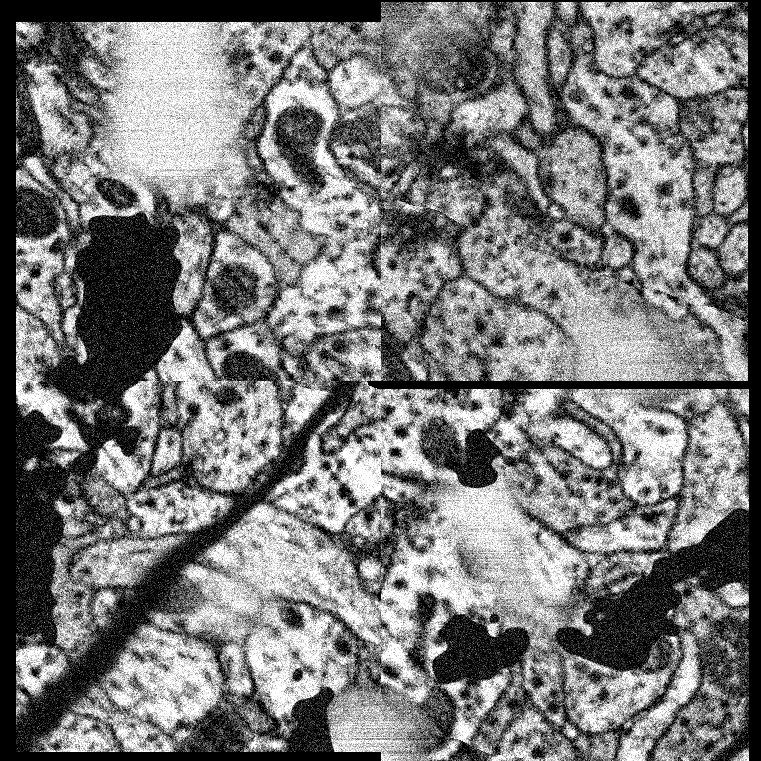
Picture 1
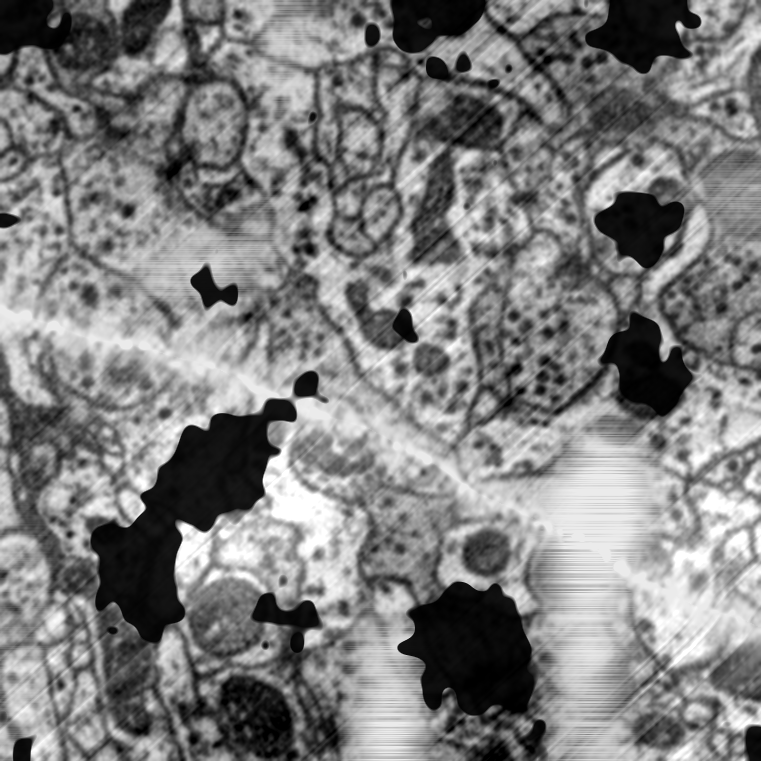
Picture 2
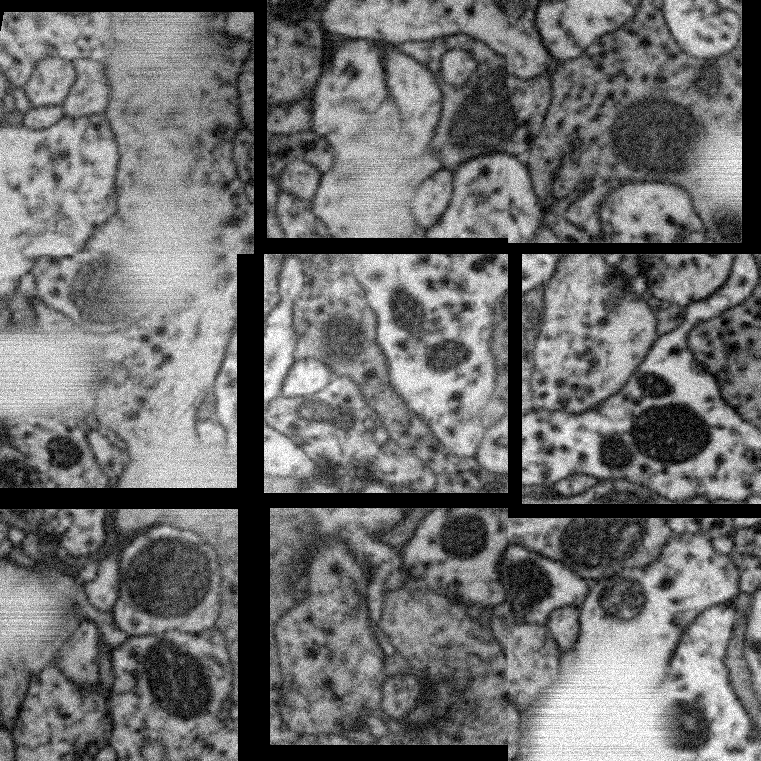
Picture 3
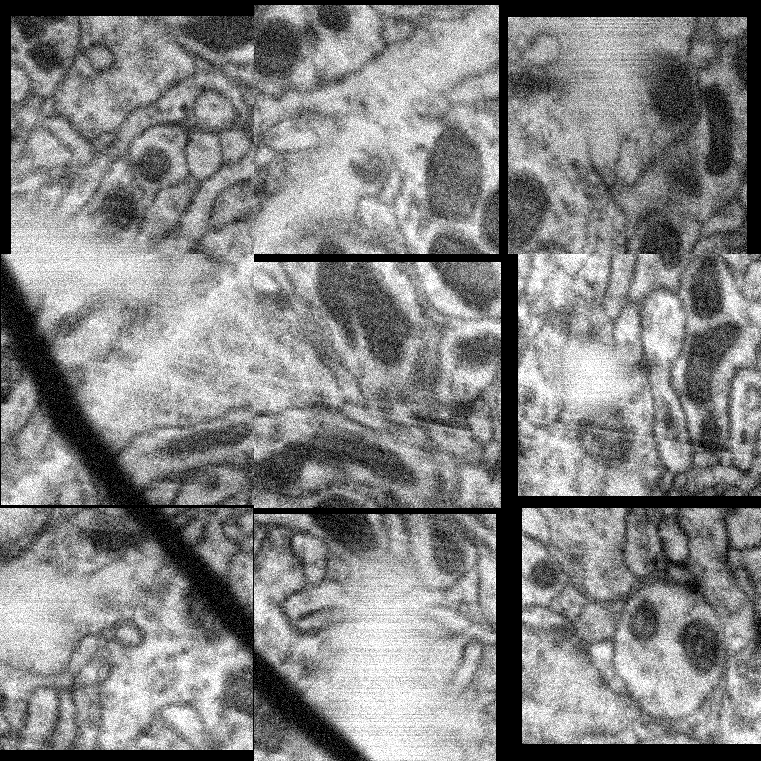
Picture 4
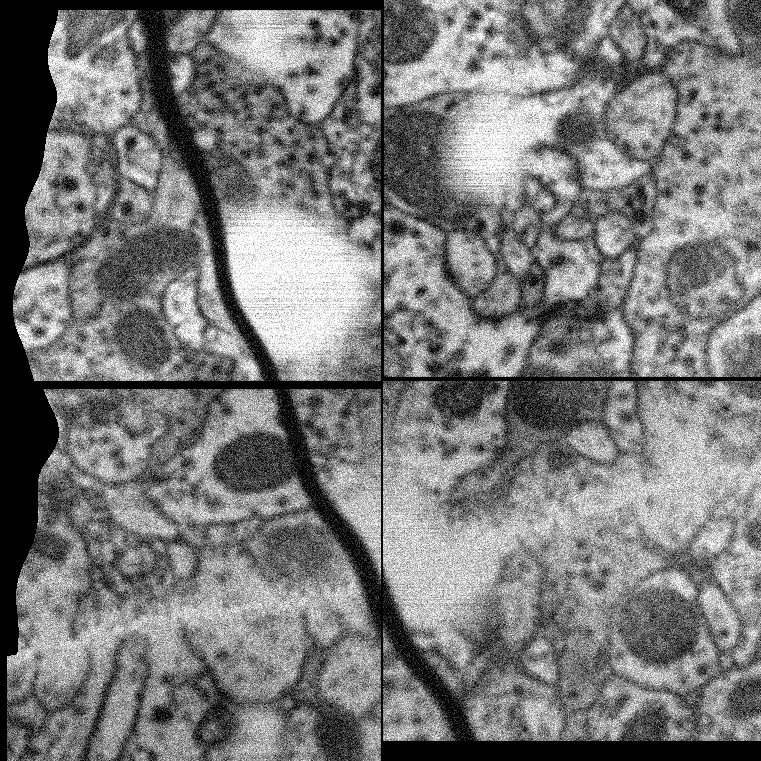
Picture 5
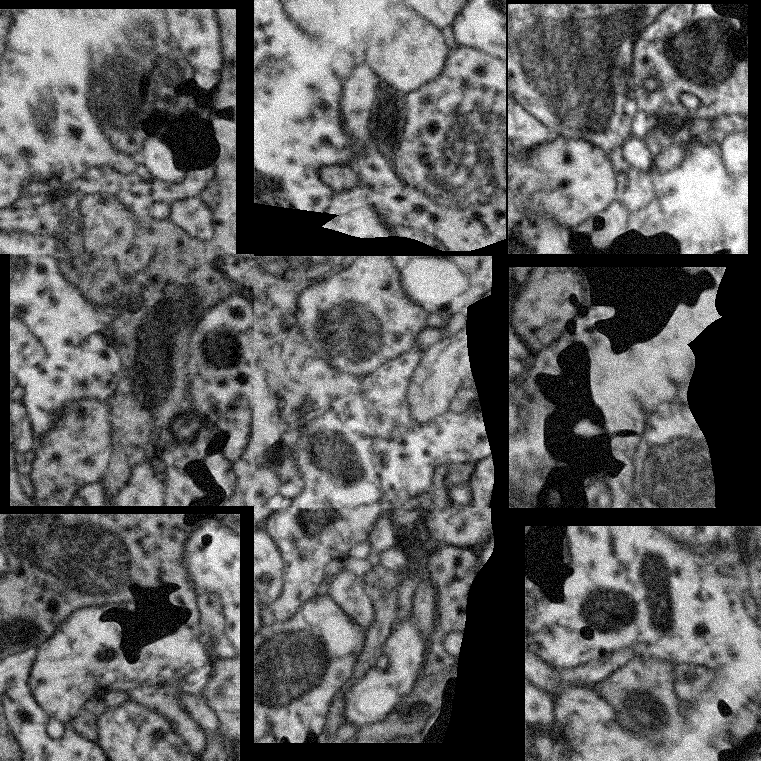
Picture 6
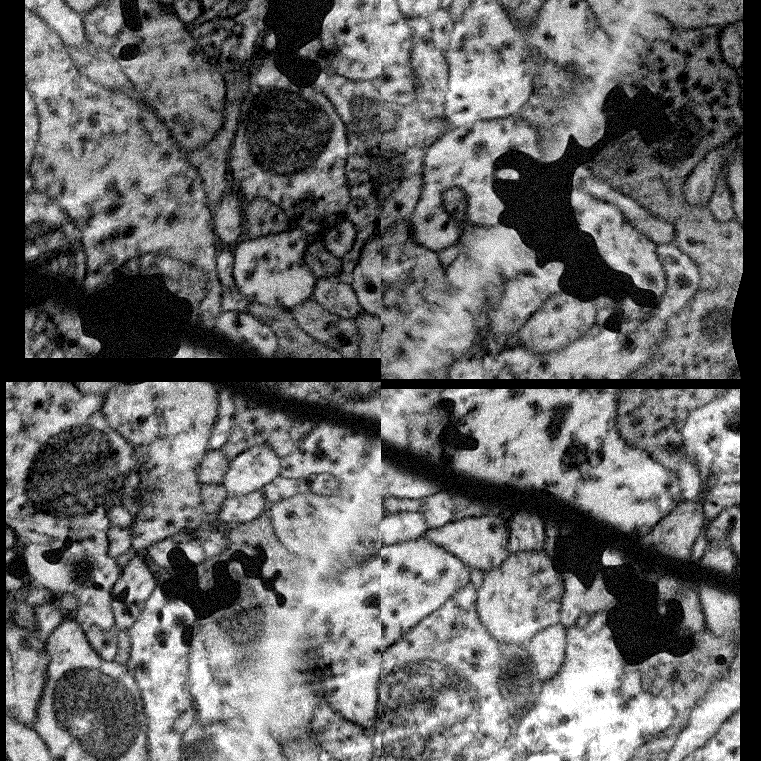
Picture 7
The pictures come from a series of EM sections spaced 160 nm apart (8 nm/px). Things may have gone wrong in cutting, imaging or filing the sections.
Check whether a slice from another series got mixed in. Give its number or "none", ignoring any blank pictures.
4

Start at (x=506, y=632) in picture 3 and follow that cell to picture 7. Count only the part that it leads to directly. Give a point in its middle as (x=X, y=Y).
(x=516, y=602)

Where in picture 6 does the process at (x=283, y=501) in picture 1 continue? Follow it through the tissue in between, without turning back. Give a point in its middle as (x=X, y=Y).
(x=619, y=591)

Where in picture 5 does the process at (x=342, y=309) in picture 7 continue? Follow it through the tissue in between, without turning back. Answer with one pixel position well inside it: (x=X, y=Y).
(x=518, y=260)

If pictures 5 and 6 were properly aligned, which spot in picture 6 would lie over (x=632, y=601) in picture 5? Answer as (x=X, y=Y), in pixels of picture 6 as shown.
(x=195, y=318)

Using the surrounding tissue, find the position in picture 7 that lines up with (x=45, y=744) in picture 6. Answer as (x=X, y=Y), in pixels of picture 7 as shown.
(x=644, y=348)

